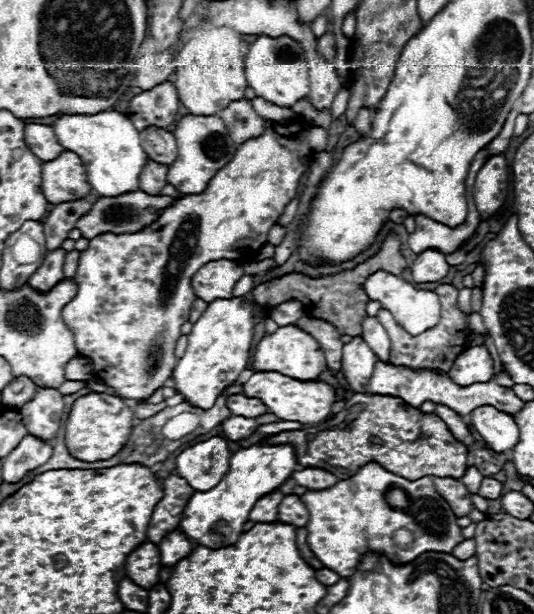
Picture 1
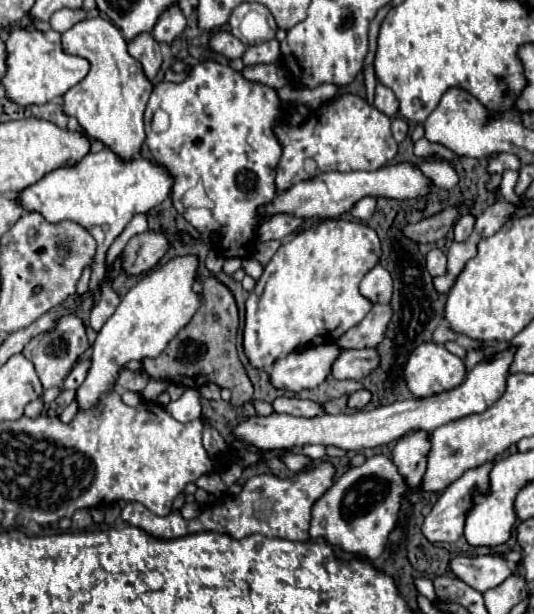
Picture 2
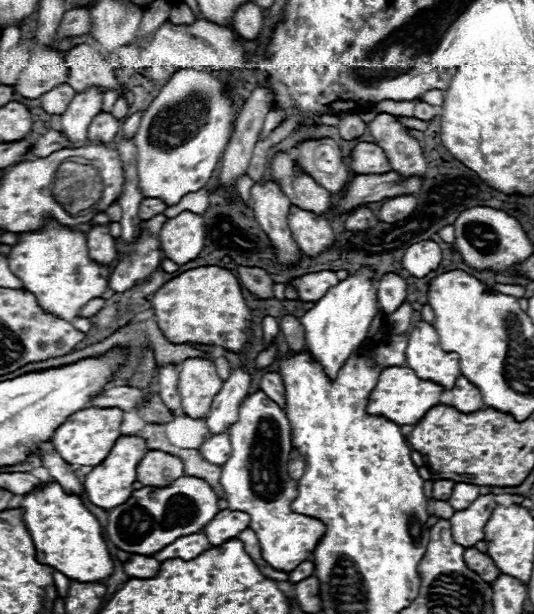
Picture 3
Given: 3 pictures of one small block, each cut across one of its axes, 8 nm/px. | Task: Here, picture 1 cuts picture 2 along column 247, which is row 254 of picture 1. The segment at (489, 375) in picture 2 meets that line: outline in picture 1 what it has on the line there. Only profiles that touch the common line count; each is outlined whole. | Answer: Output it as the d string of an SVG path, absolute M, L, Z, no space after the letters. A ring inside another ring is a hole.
M424 250L418 254L418 258L410 266L410 270L412 270L414 282L438 282L448 274L450 266L442 252Z

